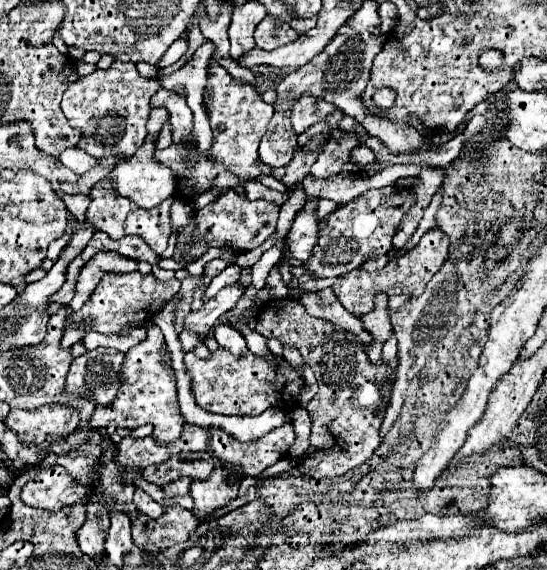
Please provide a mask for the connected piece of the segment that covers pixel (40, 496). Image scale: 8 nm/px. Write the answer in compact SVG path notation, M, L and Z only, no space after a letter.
M62 467L42 471L34 481L22 489L22 501L32 507L58 511L64 505L84 497L84 487L78 485Z

